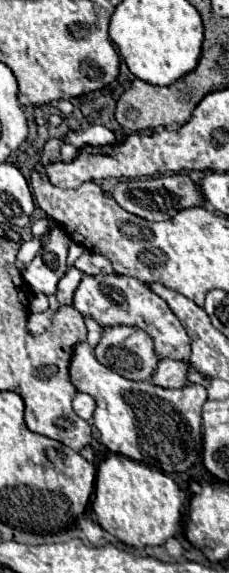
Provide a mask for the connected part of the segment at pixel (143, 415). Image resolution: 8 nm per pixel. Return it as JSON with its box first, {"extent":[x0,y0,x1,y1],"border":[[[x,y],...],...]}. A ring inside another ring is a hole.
{"extent":[70,343,206,473],"border":[[[78,343],[74,349],[74,357],[70,363],[70,379],[80,387],[82,393],[88,393],[96,399],[96,411],[94,411],[94,425],[100,431],[100,441],[114,453],[130,457],[134,461],[142,461],[144,465],[152,469],[160,469],[164,473],[176,473],[186,471],[196,463],[196,459],[202,453],[202,415],[200,409],[206,401],[206,387],[190,383],[182,389],[164,389],[156,387],[152,381],[130,381],[120,377],[118,373],[110,371],[98,359],[94,357],[88,343]]]}

